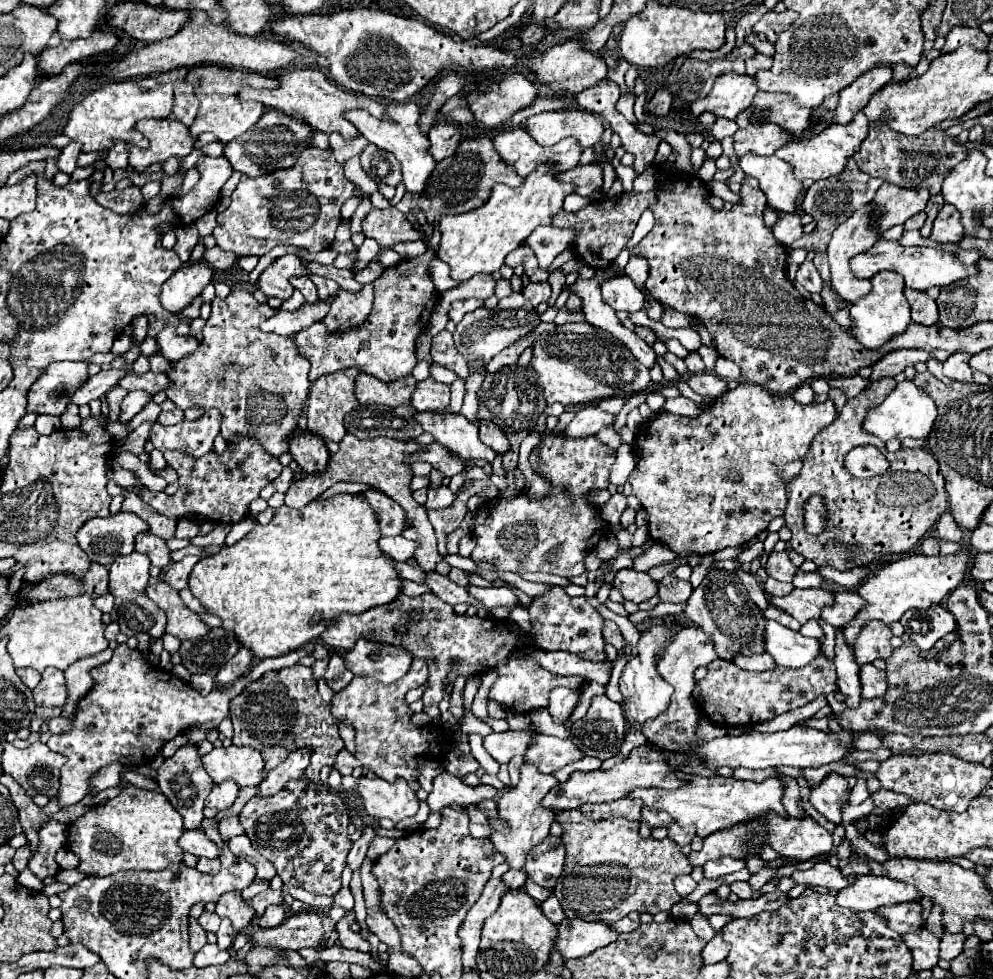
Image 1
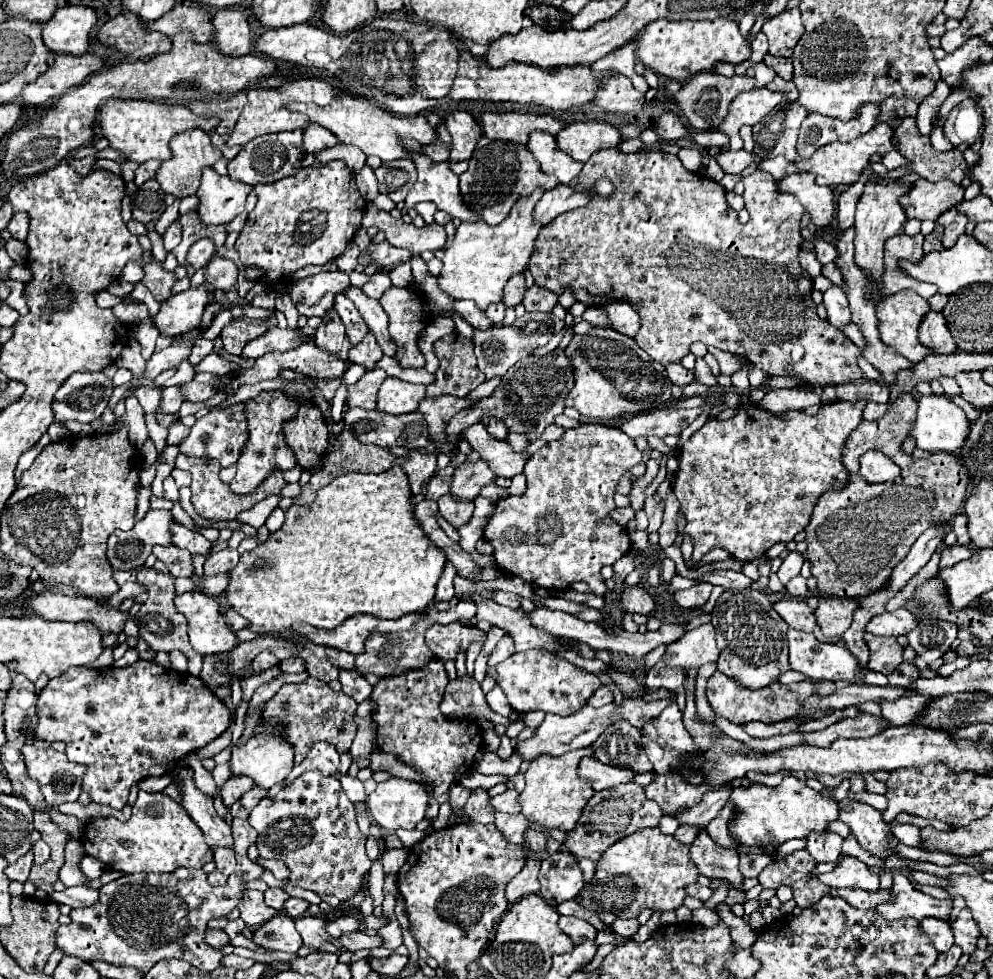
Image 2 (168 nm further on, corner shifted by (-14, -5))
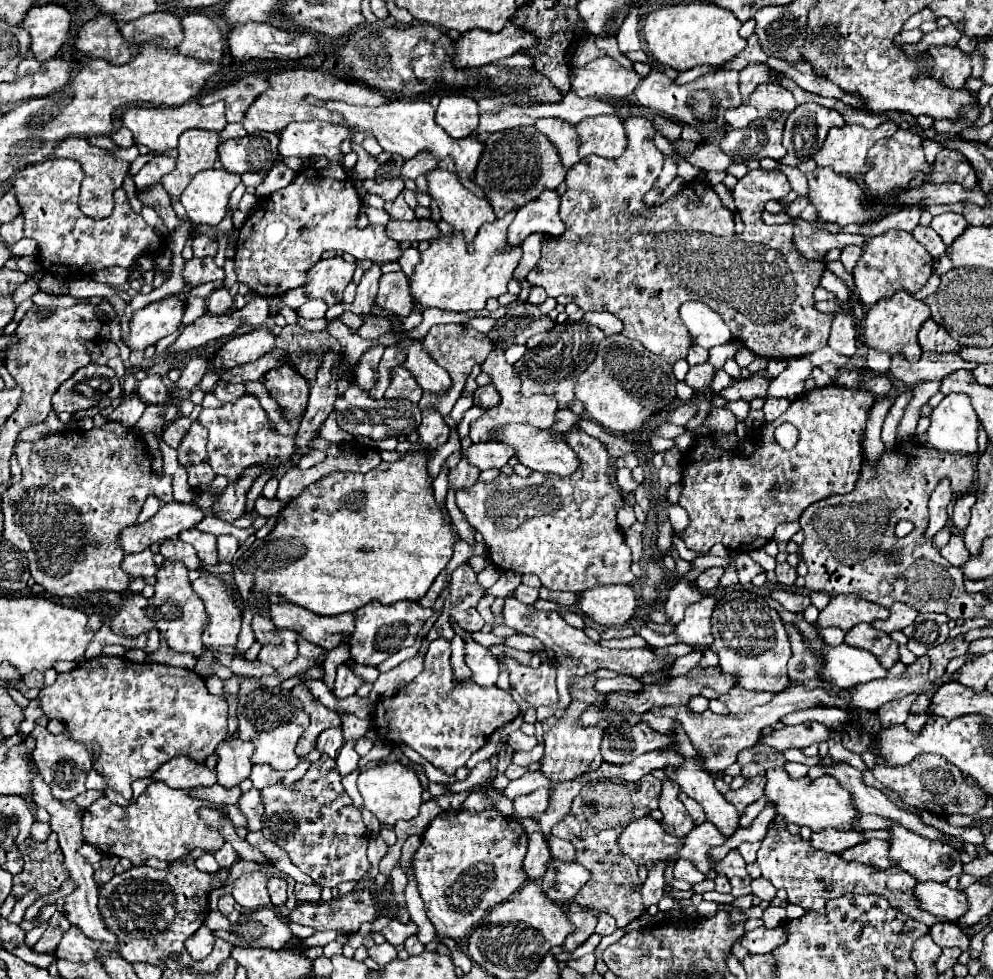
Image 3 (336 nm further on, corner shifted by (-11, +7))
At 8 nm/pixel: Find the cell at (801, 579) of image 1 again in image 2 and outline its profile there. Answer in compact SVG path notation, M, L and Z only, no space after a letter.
M798 576L794 580L790 580L786 584L786 590L790 596L806 596L808 594L808 586L806 586L806 578L804 576Z

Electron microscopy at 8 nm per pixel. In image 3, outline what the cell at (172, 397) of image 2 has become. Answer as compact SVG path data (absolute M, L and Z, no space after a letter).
M193 358L185 366L185 370L183 370L177 386L185 388L185 390L193 390L201 382L201 378L205 376L205 372L207 372L207 360L205 358Z

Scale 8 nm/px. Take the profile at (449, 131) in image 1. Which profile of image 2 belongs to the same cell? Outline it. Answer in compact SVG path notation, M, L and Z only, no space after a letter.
M452 112L444 118L444 124L452 136L450 162L462 162L472 156L482 136L478 122L468 112Z

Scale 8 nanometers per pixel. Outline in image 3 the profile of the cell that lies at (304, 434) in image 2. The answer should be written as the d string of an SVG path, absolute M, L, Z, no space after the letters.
M281 362L279 368L273 368L265 376L265 388L275 398L285 414L285 418L301 416L303 408L307 406L309 384L303 376L293 368L291 362Z

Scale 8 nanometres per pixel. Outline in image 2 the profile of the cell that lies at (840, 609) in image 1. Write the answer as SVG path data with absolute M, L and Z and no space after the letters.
M898 608L894 612L882 612L874 616L864 630L878 636L898 636L898 634L908 634L916 626L918 624L914 624L910 612L906 608Z

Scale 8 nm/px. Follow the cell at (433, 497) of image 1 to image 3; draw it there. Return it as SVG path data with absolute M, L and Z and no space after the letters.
M491 440L485 444L473 444L471 448L463 450L463 456L471 460L481 470L489 468L503 468L511 456L515 456L515 450L509 444L503 444L499 440Z

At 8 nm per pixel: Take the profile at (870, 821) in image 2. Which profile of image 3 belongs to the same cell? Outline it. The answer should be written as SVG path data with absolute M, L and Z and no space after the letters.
M899 824L893 826L893 828L889 828L889 832L893 834L893 838L891 838L891 860L895 860L895 864L901 866L905 872L911 872L911 876L915 876L919 882L933 880L933 882L945 884L951 876L959 878L963 874L961 856L947 842L923 838L923 836L915 834L915 832L899 826Z

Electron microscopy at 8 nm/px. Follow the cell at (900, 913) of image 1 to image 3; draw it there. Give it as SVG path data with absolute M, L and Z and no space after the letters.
M945 922L945 924L935 924L935 926L929 930L929 934L931 934L933 942L939 944L941 948L945 948L945 946L957 946L957 948L961 948L961 950L967 950L969 944L971 944L969 936L967 936L963 930L959 930L959 926L949 924L949 922Z

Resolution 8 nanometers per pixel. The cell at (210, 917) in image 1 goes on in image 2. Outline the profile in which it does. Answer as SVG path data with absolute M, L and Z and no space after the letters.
M206 930L206 942L212 946L212 948L222 948L226 944L230 944L230 938L224 930Z

